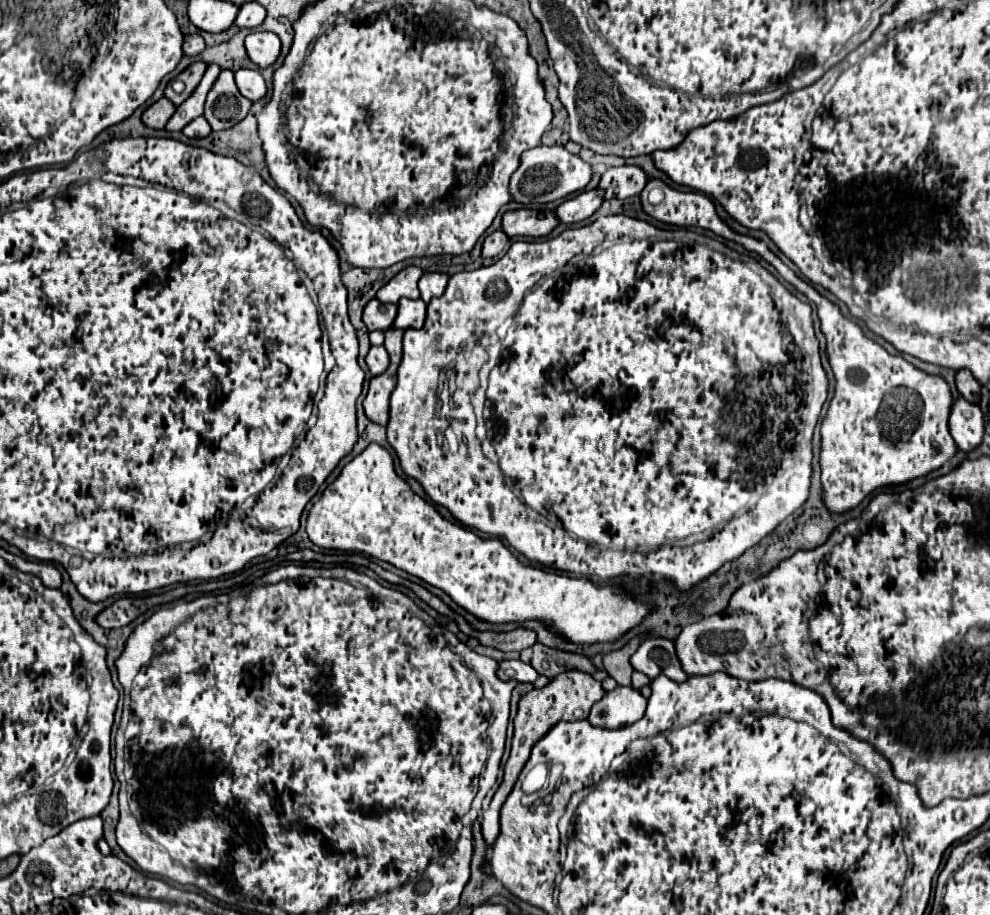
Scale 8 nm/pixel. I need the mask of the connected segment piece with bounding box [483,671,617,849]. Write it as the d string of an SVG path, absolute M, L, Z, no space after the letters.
M569 671L569 673L561 673L559 677L555 677L553 681L549 681L543 689L533 689L529 693L525 693L519 701L519 711L515 715L515 735L513 735L513 747L511 747L511 757L505 765L505 775L503 775L503 781L497 789L497 793L493 795L493 801L489 805L489 809L485 811L483 815L483 837L485 837L485 843L487 847L491 849L491 845L495 843L495 837L499 835L499 809L503 805L503 801L507 799L507 795L511 793L523 765L527 763L529 759L529 753L533 749L533 745L559 721L579 721L579 719L587 719L589 717L589 711L593 707L593 703L597 703L605 691L611 691L617 687L616 681L607 677L602 681L602 686L599 681L595 681L591 675L587 673L581 673L581 671Z

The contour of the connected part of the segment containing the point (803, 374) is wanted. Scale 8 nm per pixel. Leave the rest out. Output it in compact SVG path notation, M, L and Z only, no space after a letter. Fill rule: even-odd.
M619 214L617 217L599 217L589 227L563 231L555 239L545 239L537 243L515 241L509 247L509 251L491 267L453 275L449 279L449 285L443 297L435 297L429 301L427 321L423 329L405 331L402 359L397 369L397 385L391 393L391 417L387 423L387 439L397 451L403 471L425 487L433 503L447 507L463 525L475 527L487 535L505 537L515 551L523 553L531 561L537 561L545 567L553 567L559 571L591 577L591 579L611 579L611 577L635 575L635 573L639 575L657 573L673 581L679 589L689 589L691 585L709 577L723 563L741 557L749 547L757 545L785 517L789 517L807 501L809 485L811 485L811 457L813 457L811 437L819 421L823 403L827 399L827 375L821 367L819 341L815 339L815 333L809 327L811 325L809 315L811 315L811 307L807 303L801 303L795 295L789 293L786 287L756 260L754 260L754 271L751 271L745 263L729 259L721 251L715 251L715 243L711 239L703 237L703 243L701 243L701 235L693 231L685 231L685 229L661 231L651 227L645 221L635 221L635 218L623 217L623 214ZM609 235L611 237L631 235L633 241L615 243L607 247L605 251L601 251L599 255L591 255L595 249L593 245L599 245L599 241L609 241ZM581 253L587 255L583 261L571 261L571 257L577 257ZM541 277L545 277L543 283L537 289L527 293L527 289L531 289L531 285L535 285L535 281L539 281ZM511 313L515 313L515 325L509 329L507 337L503 339L503 357L507 357L507 365L497 366L501 362L501 342L494 345L491 343L497 341L495 331L500 337L506 335L506 331L514 321ZM463 371L475 371L475 379L469 379L469 373L465 377ZM487 399L493 405L493 427L491 423L487 423L491 442L487 439L483 417ZM447 427L453 427L455 433L463 433L459 453L449 453L447 445L443 443L445 439L443 431ZM495 451L499 455L499 466L496 464L498 456L495 455ZM504 475L509 477L507 481L513 483L513 489L511 485L507 487ZM525 505L537 511L547 521L541 523L541 521L529 519ZM687 537L693 545L695 543L699 545L697 551L691 551L691 549L685 551L685 545L681 543Z

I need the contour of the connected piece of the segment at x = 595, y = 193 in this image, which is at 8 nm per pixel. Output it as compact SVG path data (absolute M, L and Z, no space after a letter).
M599 189L585 191L585 193L581 193L581 195L577 195L577 197L569 199L569 201L563 201L557 207L555 215L565 225L579 223L579 221L591 217L599 209L601 203L603 203L603 191L599 191Z

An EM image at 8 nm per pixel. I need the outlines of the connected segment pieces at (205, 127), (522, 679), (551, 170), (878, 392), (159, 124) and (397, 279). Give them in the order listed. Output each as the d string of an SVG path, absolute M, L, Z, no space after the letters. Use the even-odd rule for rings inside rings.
M197 117L195 121L191 121L187 125L187 129L183 129L183 133L189 139L203 139L203 137L207 137L211 133L211 127L209 127L209 123L207 123L205 117Z
M501 661L497 677L503 681L515 679L519 683L533 683L537 679L537 673L531 665L523 663L523 661Z
M539 145L535 149L529 149L523 153L519 169L511 175L511 199L521 205L535 205L537 203L551 203L557 199L563 199L579 189L583 189L591 179L591 165L579 159L577 155L571 155L565 147L545 147Z
M649 179L645 189L641 191L641 205L643 211L647 215L651 215L653 219L667 223L667 225L679 225L679 227L687 227L687 225L695 225L701 229L709 229L715 235L735 241L739 245L743 245L747 251L753 251L757 255L761 255L767 263L771 263L777 273L791 283L797 291L801 291L809 301L815 303L817 307L817 315L821 319L821 331L827 339L827 359L829 365L833 369L835 375L835 395L829 403L829 409L823 417L821 423L821 451L819 451L819 463L821 463L821 499L827 505L827 509L831 513L847 513L851 509L855 509L869 493L873 493L875 489L883 489L883 487L893 487L893 485L903 485L909 483L917 477L925 477L935 469L941 469L947 461L951 461L957 453L957 445L949 433L949 413L951 413L951 405L953 405L953 395L949 385L945 383L943 377L939 375L927 375L925 371L913 367L911 363L907 363L901 355L889 355L879 343L875 343L873 339L867 339L861 331L861 327L855 321L849 321L841 315L839 307L835 303L831 303L829 299L821 297L809 283L805 283L803 279L799 279L787 265L783 265L783 261L769 251L769 247L763 241L757 241L753 237L747 235L739 235L735 231L731 231L715 213L715 205L711 203L711 199L707 199L701 193L693 193L693 191L675 191L671 187L667 187L661 179ZM651 187L661 187L665 193L665 199L659 205L651 205L647 201L647 193Z
M163 97L143 113L143 123L151 129L163 129L173 113L175 113L175 105Z
M405 267L387 285L383 285L377 291L377 299L383 303L397 303L403 297L417 299L419 297L417 281L421 275L423 275L423 271L419 267Z

